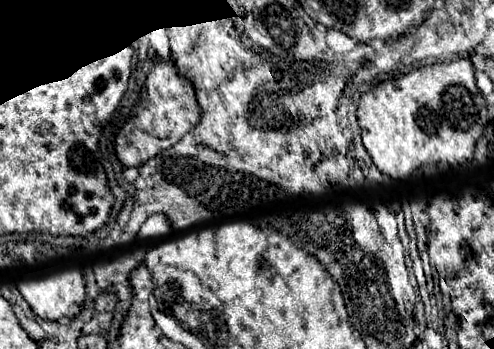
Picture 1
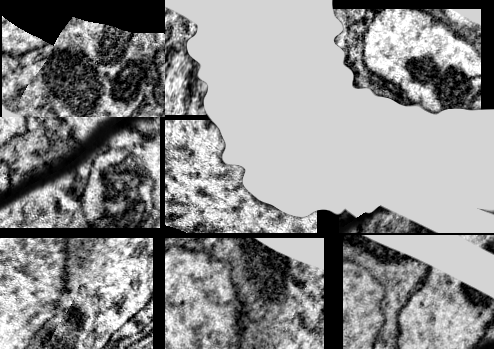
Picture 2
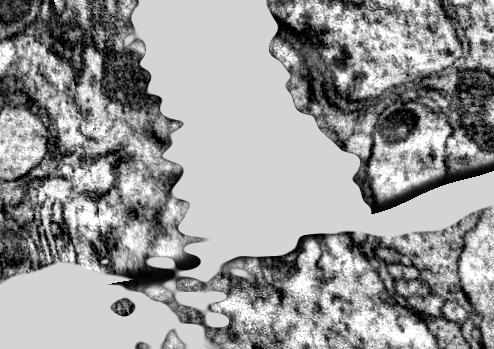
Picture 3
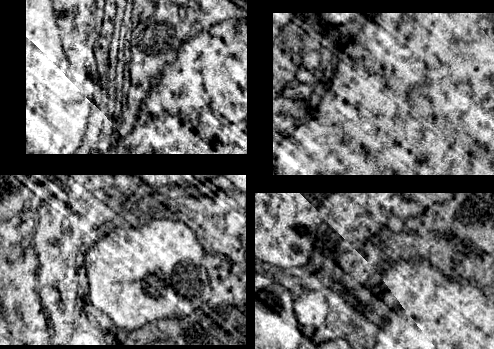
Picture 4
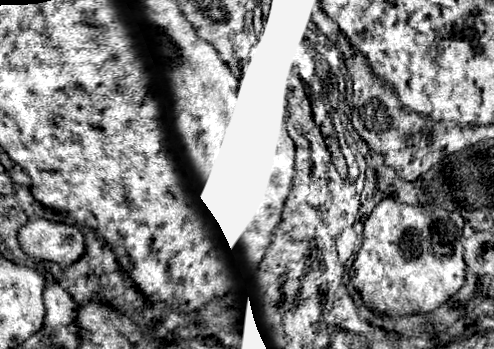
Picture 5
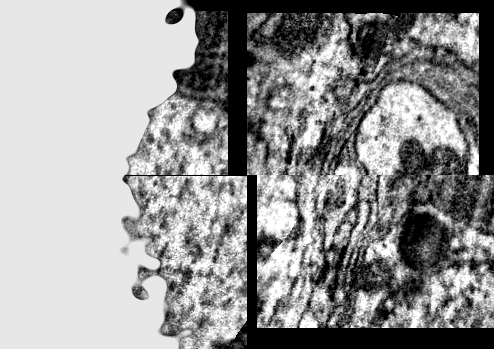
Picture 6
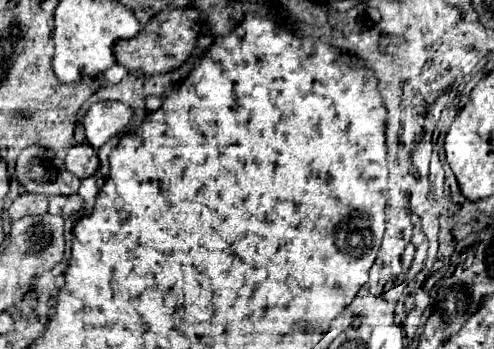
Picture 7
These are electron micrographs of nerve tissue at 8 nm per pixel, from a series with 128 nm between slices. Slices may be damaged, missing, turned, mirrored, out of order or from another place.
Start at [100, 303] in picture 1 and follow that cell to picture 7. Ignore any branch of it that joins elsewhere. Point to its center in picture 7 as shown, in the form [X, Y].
[83, 160]

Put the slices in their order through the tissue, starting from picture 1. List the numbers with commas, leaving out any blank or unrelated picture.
1, 2, 3, 4, 5, 6, 7

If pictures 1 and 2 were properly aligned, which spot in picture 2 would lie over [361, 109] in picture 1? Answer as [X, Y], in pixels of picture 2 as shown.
[393, 18]

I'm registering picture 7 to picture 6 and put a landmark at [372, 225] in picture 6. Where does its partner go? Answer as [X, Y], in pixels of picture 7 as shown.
[432, 255]

